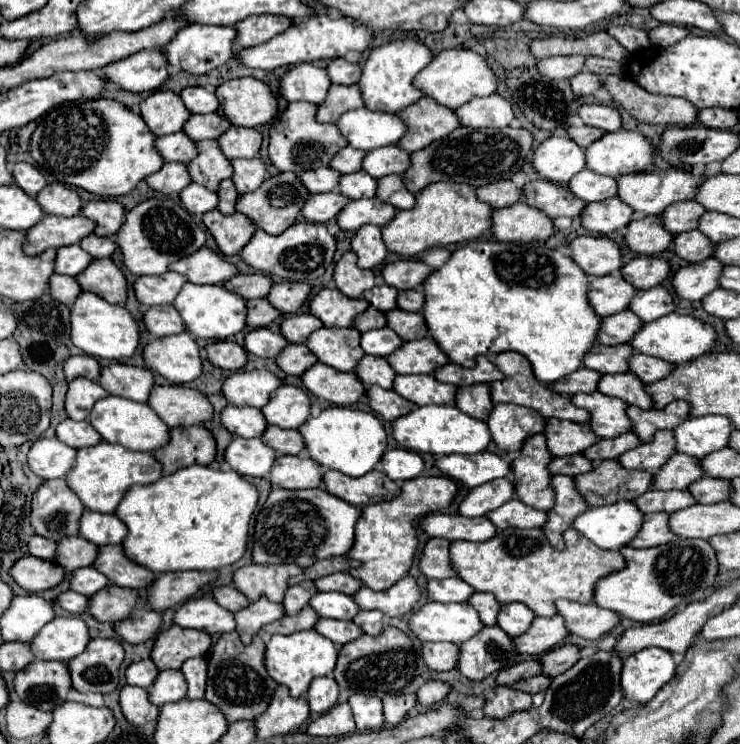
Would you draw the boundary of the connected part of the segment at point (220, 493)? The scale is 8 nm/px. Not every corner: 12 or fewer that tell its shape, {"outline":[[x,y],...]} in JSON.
{"outline":[[189,466],[133,486],[125,554],[219,570],[247,550],[259,492]]}

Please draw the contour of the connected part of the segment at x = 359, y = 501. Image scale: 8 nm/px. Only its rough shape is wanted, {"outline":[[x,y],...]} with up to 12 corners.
{"outline":[[381,470],[323,476],[327,492],[359,508],[401,492]]}

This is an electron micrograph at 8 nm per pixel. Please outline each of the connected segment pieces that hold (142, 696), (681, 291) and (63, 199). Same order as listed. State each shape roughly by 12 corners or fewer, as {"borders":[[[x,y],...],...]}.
{"borders":[[[139,686],[121,690],[121,710],[135,726],[155,722],[159,706]],[[707,258],[679,268],[679,298],[703,300],[715,288],[723,262]],[[49,184],[37,202],[45,214],[72,217],[81,212],[75,188]]]}

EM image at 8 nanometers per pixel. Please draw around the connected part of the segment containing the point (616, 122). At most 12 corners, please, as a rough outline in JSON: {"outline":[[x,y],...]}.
{"outline":[[587,104],[577,114],[587,126],[621,130],[613,106]]}

